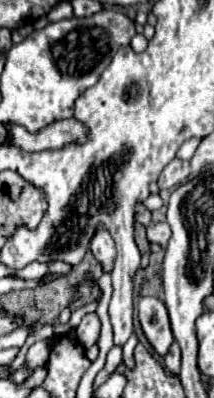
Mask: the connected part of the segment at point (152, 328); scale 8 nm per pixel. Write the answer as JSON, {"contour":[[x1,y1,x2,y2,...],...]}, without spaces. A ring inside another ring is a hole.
{"contour":[[143,296,137,306,141,328,149,340,149,344,155,348,159,356,165,356,175,342,171,326,169,326,169,314,163,304,163,300,155,296]]}

